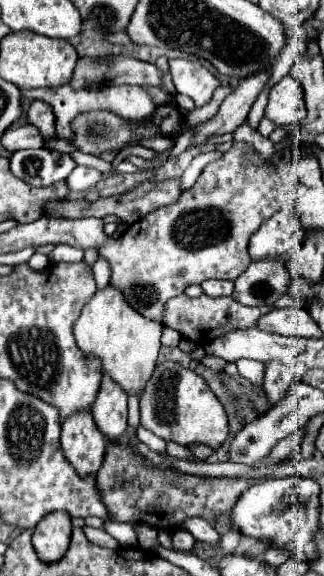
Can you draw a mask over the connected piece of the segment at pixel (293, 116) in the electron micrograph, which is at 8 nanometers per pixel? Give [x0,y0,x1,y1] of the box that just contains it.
[265,74,305,126]

